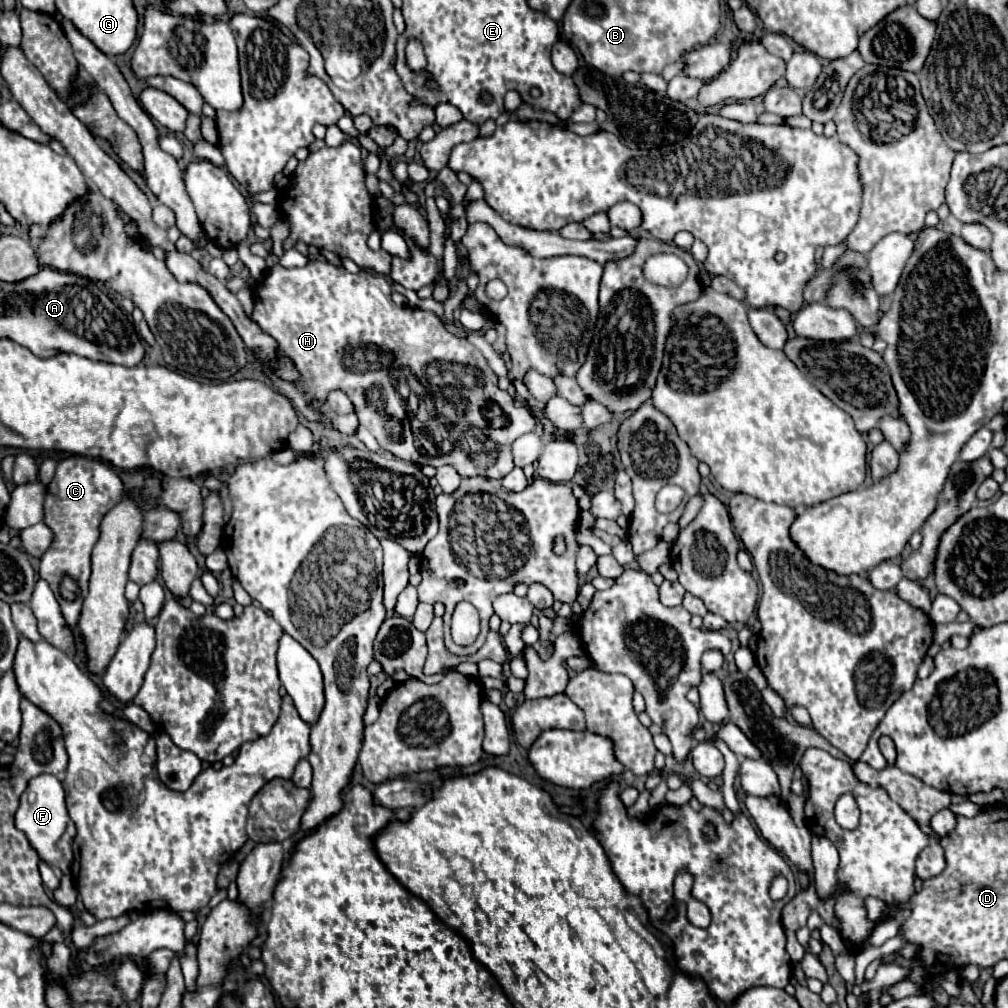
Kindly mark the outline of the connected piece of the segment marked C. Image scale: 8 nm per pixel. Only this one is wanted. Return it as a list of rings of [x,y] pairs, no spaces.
[[[70,456],[58,462],[56,466],[56,474],[52,478],[52,482],[46,486],[46,500],[44,500],[44,524],[52,530],[54,540],[50,544],[50,548],[44,552],[42,562],[40,562],[40,578],[46,580],[52,588],[52,592],[56,594],[60,606],[62,606],[62,614],[66,618],[66,622],[74,628],[80,616],[80,608],[82,608],[82,600],[88,594],[88,578],[90,578],[90,552],[92,546],[98,540],[98,526],[102,516],[122,500],[122,480],[118,478],[118,474],[114,470],[110,470],[104,462],[94,460],[94,458],[84,458],[84,456]]]

